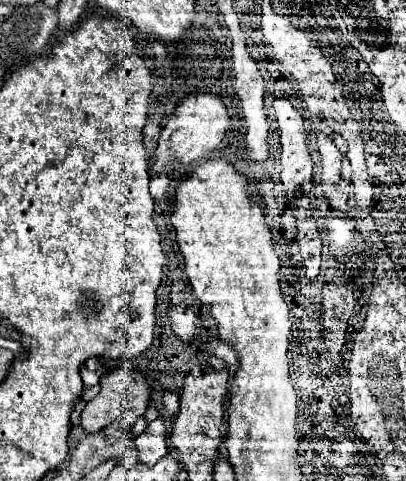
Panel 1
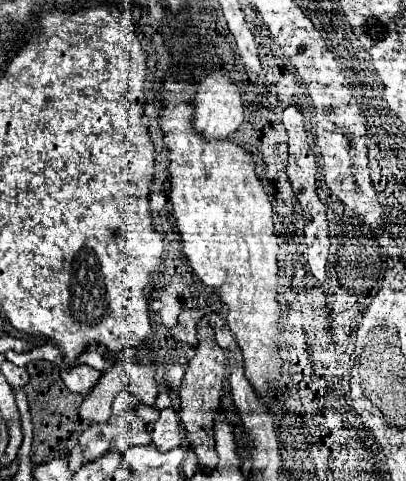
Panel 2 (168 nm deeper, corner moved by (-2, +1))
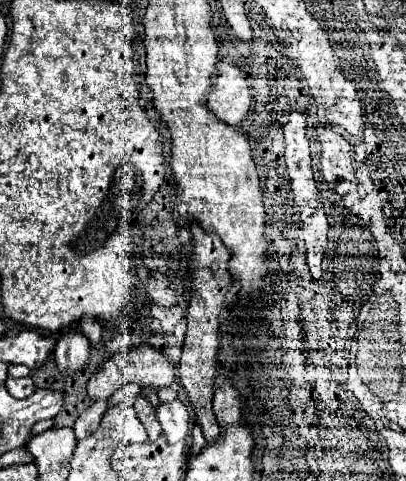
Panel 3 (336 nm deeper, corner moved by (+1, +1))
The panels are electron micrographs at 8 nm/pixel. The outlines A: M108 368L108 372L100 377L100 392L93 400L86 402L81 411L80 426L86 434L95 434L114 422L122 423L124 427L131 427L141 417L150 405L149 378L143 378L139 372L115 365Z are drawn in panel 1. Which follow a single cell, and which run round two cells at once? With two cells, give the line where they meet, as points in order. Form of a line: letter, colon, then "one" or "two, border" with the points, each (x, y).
A: one

